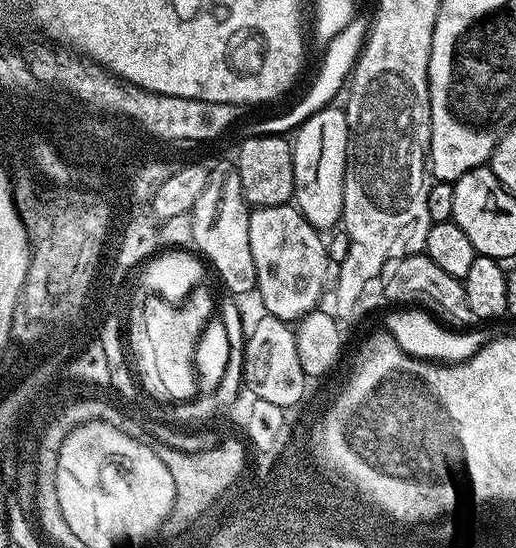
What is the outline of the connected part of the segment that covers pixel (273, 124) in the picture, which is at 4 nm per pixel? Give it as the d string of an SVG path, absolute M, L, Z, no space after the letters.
M354 17L346 20L343 27L327 43L327 48L323 51L323 60L319 63L319 72L315 75L315 80L307 87L307 92L292 105L291 111L284 115L271 115L268 119L263 119L253 128L256 135L281 135L286 136L294 132L296 127L303 124L313 113L317 113L322 107L330 107L340 98L345 84L351 78L351 71L355 68L355 62L359 60L359 52L363 49L363 44L367 42L367 33L369 30L368 20Z

